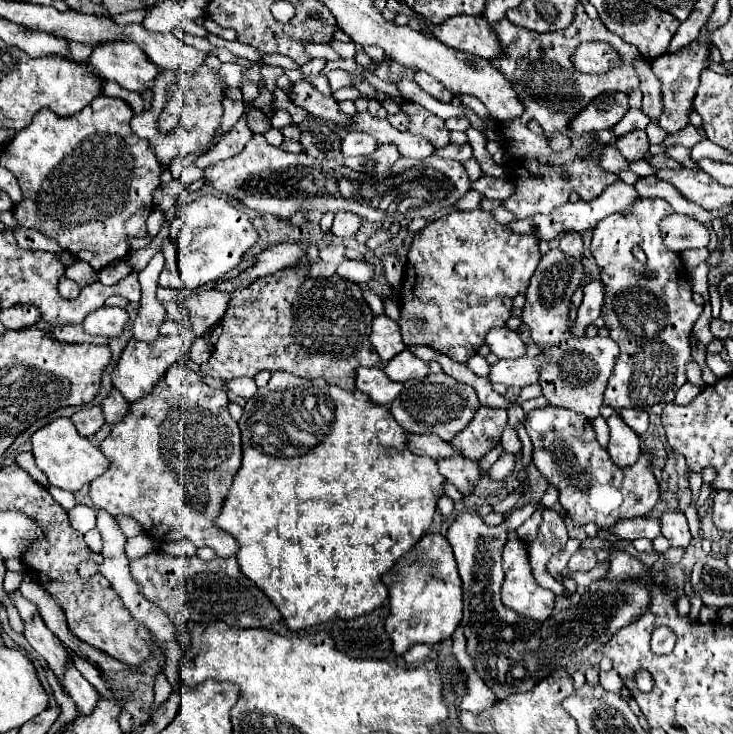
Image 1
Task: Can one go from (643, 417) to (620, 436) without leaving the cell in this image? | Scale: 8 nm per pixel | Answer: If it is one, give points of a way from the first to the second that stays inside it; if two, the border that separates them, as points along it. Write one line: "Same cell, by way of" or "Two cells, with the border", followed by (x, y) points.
Two cells, with the border (619, 413), (619, 416), (621, 416), (621, 418), (625, 421), (625, 424), (627, 424), (629, 428), (632, 428), (638, 435), (640, 435)

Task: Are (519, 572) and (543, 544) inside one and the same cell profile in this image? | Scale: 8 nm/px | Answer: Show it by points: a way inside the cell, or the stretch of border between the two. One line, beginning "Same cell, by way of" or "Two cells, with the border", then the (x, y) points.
Two cells, with the border (528, 543), (530, 567), (535, 582), (537, 582), (539, 586), (542, 586), (543, 588), (549, 589), (551, 592), (554, 592), (554, 595), (556, 595)

